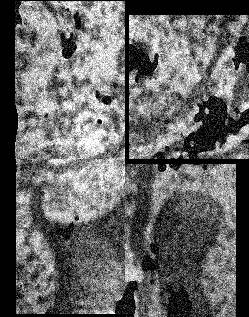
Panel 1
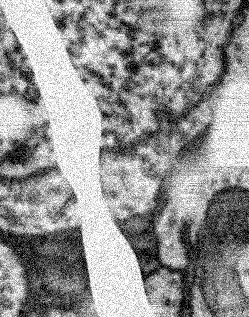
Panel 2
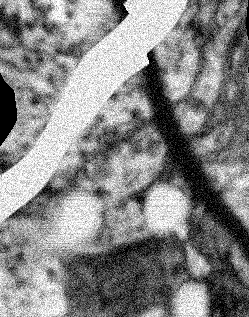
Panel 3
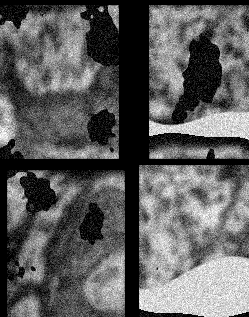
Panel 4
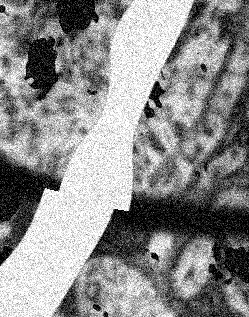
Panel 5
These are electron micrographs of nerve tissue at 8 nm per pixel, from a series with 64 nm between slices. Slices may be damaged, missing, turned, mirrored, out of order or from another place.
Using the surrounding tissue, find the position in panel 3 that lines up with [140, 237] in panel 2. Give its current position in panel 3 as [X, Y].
[170, 247]

